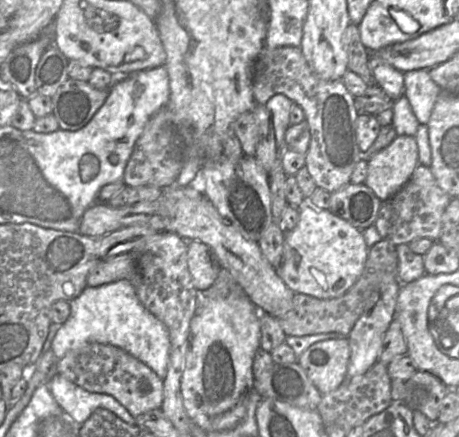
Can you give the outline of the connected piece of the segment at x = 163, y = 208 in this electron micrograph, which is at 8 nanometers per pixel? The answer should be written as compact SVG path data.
M172 186L154 200L112 208L96 202L83 214L79 233L101 237L131 225L147 225L157 232L173 233L186 241L197 240L207 245L220 267L227 270L243 288L261 313L282 318L293 307L294 292L289 289L263 255L258 242L245 238L226 221L200 191L192 187Z

